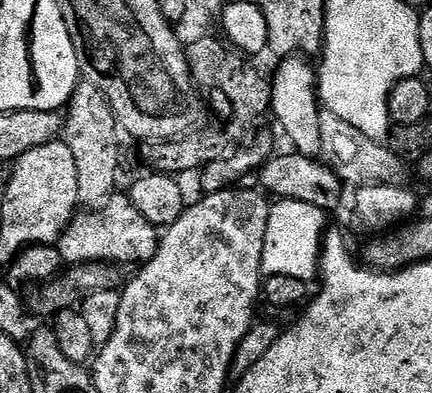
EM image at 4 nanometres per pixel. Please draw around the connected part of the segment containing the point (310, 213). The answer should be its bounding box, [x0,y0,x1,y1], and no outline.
[263,199,326,281]

